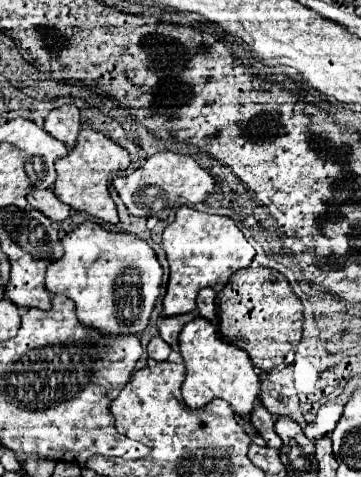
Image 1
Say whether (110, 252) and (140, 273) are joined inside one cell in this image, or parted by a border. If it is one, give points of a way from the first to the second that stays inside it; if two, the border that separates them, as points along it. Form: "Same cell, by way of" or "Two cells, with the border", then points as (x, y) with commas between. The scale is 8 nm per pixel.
Same cell, by way of (133, 255)

